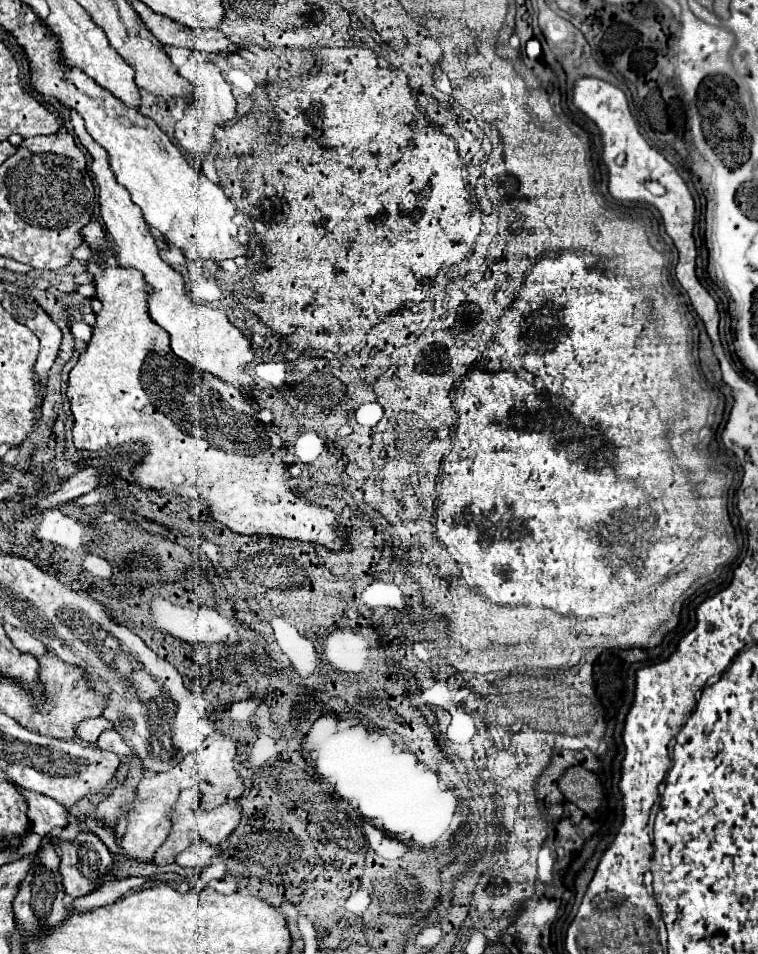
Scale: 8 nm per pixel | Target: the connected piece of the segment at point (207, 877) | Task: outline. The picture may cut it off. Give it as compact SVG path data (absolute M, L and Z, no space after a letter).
M221 861L217 864L210 865L203 869L202 875L200 875L200 880L204 884L208 884L212 880L219 880L224 877L227 871L226 864Z

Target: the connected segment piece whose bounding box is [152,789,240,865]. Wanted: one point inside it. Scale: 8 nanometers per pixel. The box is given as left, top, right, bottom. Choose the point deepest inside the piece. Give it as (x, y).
(189, 820)

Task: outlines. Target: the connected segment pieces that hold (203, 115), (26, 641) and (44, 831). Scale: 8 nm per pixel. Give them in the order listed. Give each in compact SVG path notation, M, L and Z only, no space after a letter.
M192 51L188 61L182 67L178 67L178 75L184 77L186 81L190 81L196 87L198 103L192 105L186 111L186 117L176 123L174 137L186 153L194 155L200 161L202 157L206 157L210 153L210 147L212 147L212 141L214 141L214 129L224 127L228 121L232 121L236 117L236 99L232 95L230 85L222 77L220 67L210 63L210 55L204 53L204 51Z
M6 626L6 633L14 646L22 652L31 653L35 656L43 655L46 652L44 644L32 637L28 632Z
M12 781L10 782L16 786L28 805L28 819L32 823L32 831L36 831L38 835L44 837L44 835L50 835L50 831L54 827L66 825L64 821L68 817L68 811L62 805L58 805L50 797L26 791L26 789L22 789Z

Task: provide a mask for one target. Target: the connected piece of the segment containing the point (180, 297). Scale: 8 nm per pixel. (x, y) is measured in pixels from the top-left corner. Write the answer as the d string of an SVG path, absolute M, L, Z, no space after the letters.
M70 109L70 119L74 125L74 131L82 143L82 147L92 155L92 173L94 181L98 185L98 201L100 201L100 215L106 227L108 239L112 239L112 249L116 253L118 265L120 267L134 267L138 269L146 283L152 287L150 297L148 297L148 311L150 317L170 335L170 347L172 351L188 361L192 367L196 367L202 373L212 373L214 377L222 379L224 383L230 383L244 393L254 389L254 379L248 375L246 367L256 359L250 341L244 337L240 329L236 329L222 311L210 309L210 307L200 307L192 303L192 299L186 293L184 279L180 273L176 273L172 267L168 267L160 255L154 237L150 235L140 207L136 207L130 201L128 191L116 183L114 173L108 163L108 153L104 147L100 147L84 129L84 121L78 119L78 113Z

